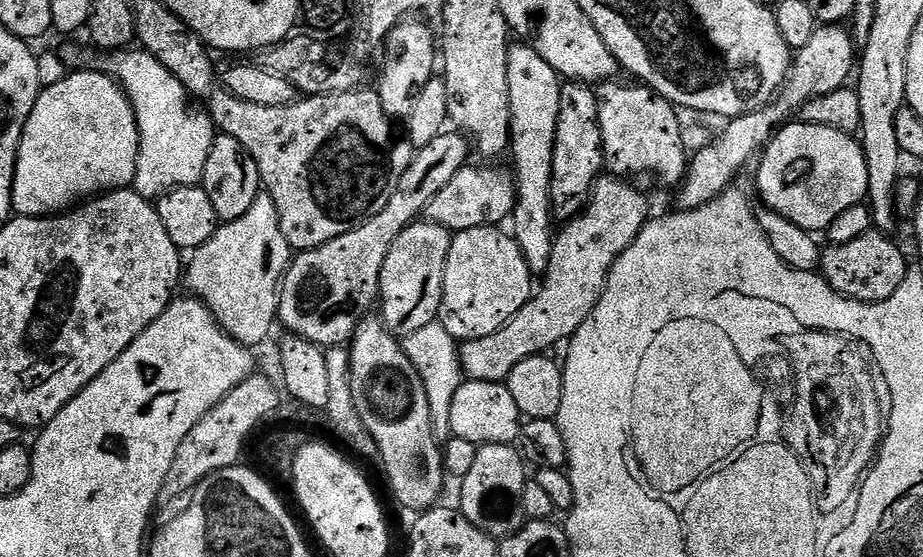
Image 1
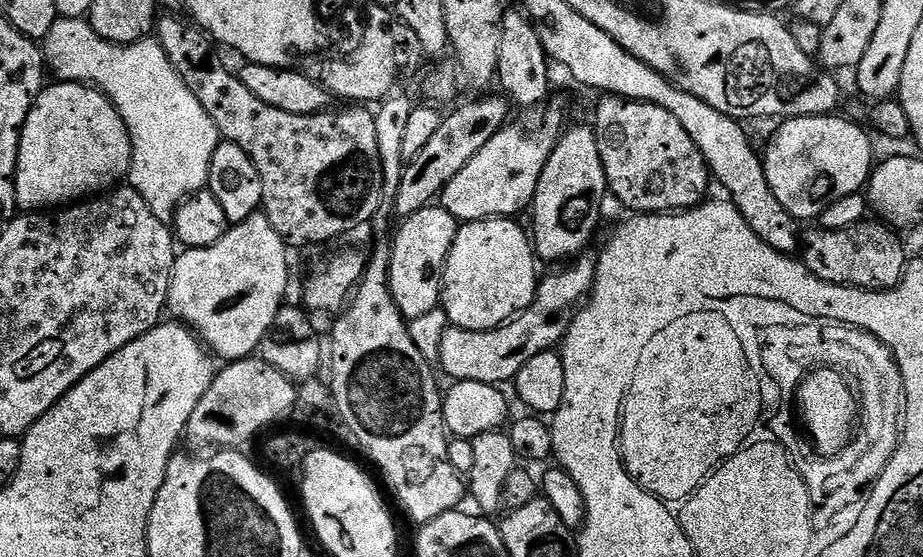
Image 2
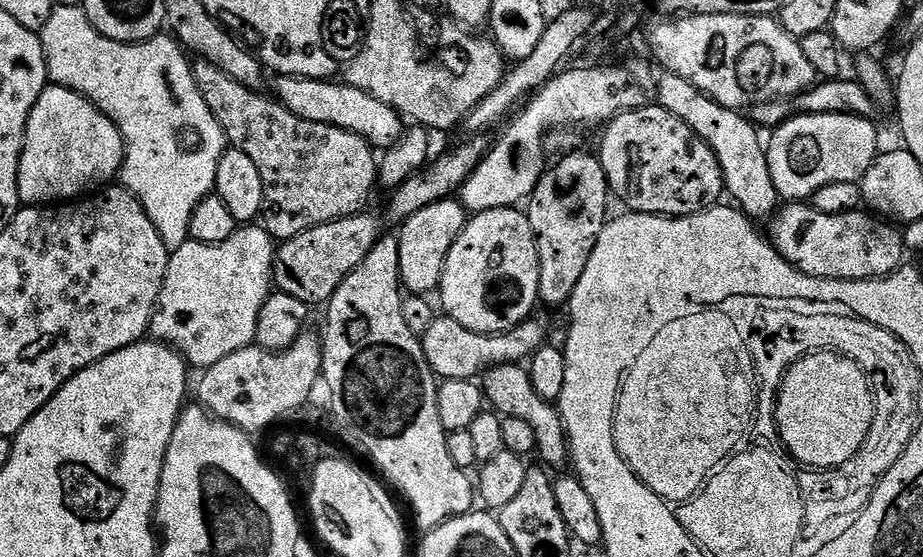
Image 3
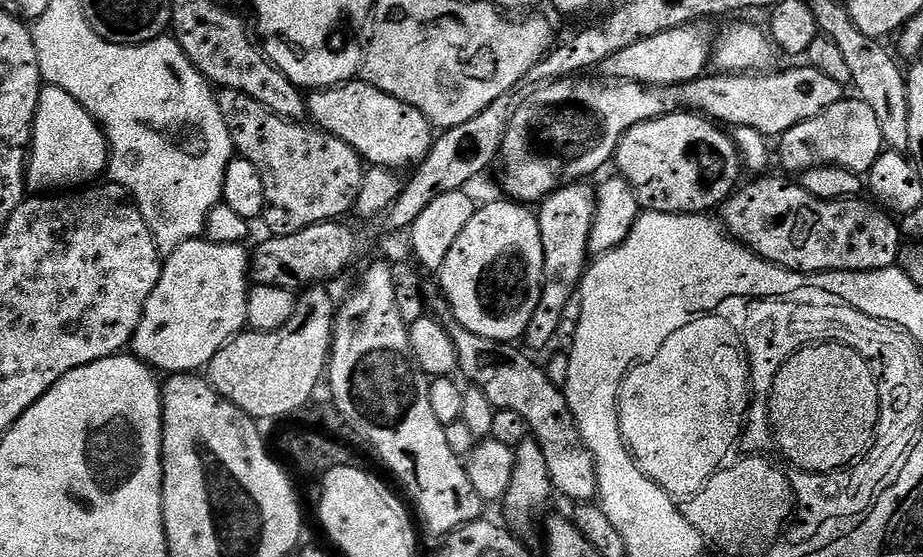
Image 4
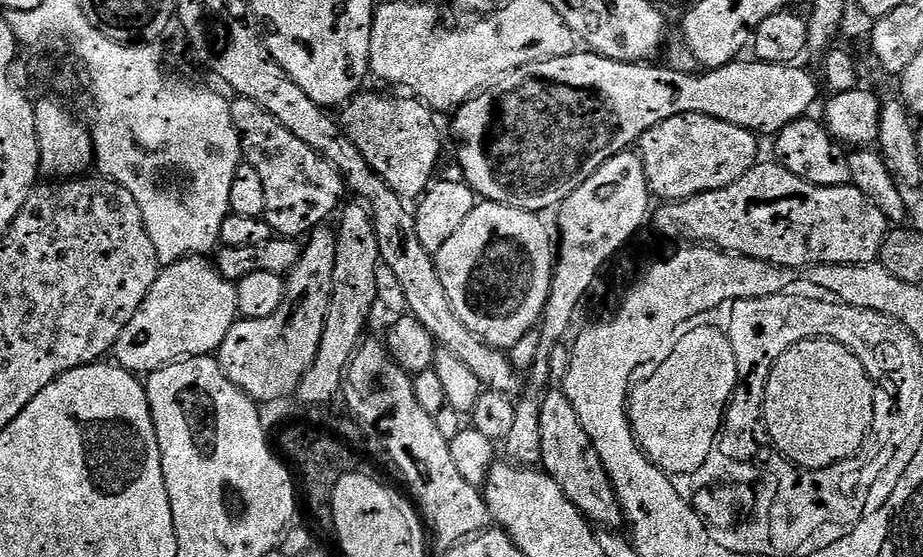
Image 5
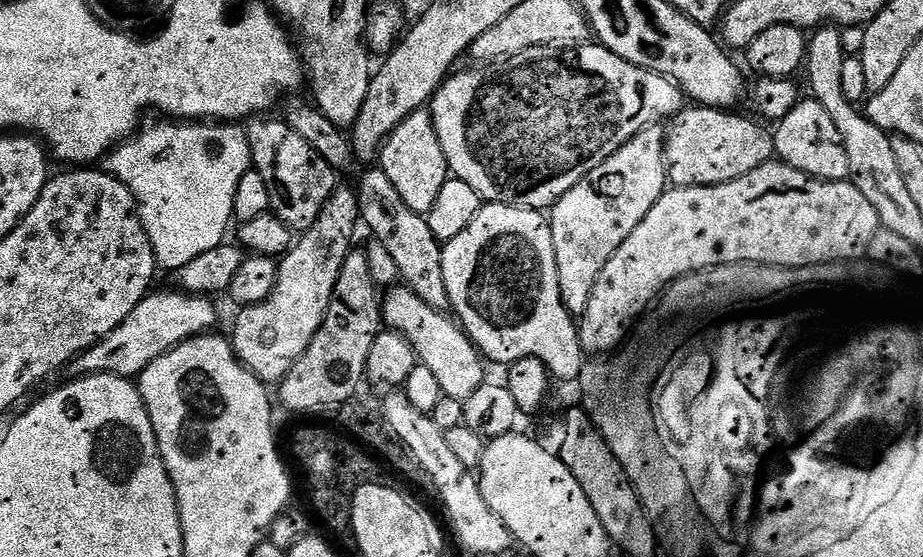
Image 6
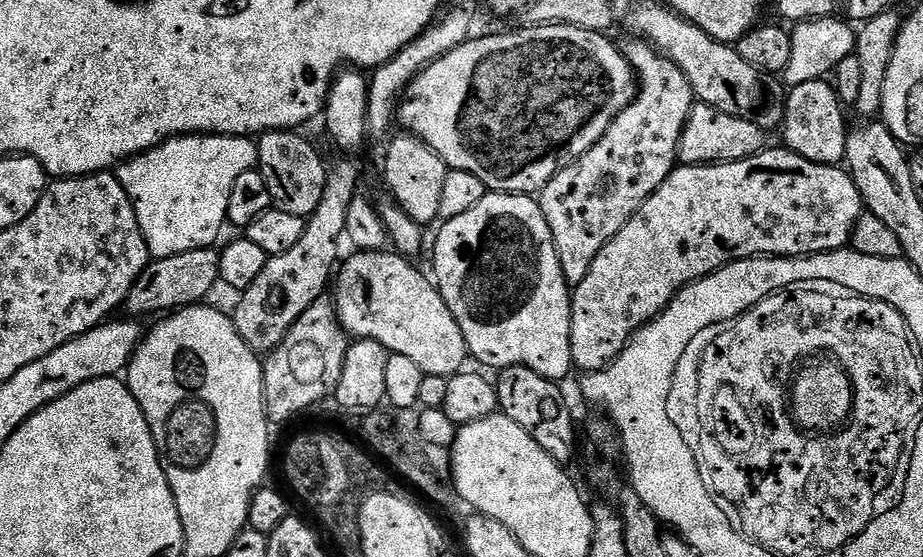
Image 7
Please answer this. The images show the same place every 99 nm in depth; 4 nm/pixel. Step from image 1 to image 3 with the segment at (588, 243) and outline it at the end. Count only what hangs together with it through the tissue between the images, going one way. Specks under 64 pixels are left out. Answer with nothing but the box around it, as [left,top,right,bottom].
[422,314,549,380]

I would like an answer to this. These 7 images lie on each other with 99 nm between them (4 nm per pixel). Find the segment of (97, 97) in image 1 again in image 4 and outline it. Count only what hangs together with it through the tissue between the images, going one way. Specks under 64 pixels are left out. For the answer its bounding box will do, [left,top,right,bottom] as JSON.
[26,87,108,194]

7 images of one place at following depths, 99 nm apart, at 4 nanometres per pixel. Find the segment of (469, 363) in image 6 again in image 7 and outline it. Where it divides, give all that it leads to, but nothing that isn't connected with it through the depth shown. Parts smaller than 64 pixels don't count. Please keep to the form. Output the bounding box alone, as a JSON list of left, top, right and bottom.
[334,250,469,376]

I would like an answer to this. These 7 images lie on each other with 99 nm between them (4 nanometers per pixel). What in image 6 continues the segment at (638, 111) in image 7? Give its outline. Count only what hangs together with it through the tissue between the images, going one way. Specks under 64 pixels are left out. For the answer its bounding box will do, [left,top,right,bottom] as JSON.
[550,126,666,313]

